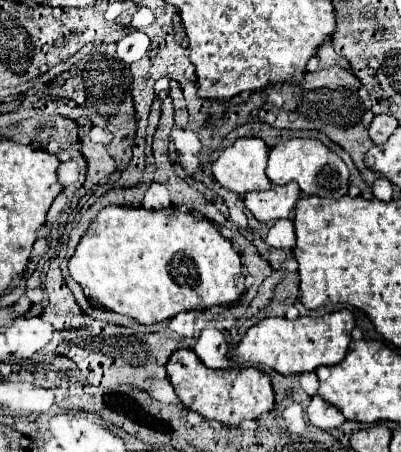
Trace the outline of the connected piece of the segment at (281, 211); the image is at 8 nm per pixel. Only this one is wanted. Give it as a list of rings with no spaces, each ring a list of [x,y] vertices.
[[[289,182],[283,186],[273,184],[265,192],[245,194],[245,206],[259,222],[289,218],[295,208],[295,202],[299,198],[299,192],[301,190],[299,190],[297,182]]]

